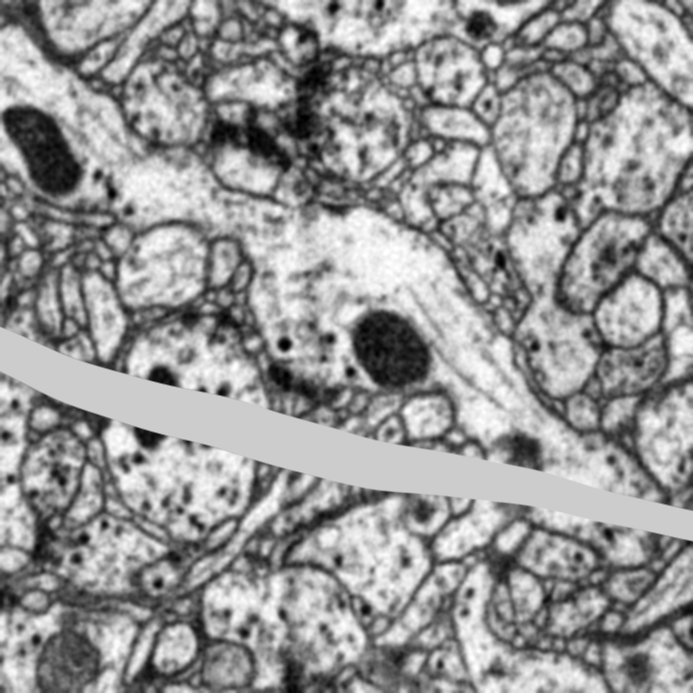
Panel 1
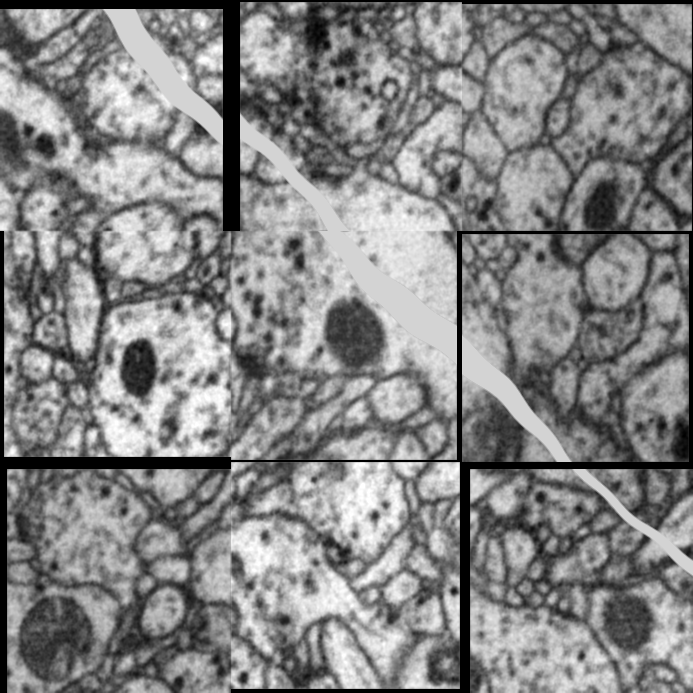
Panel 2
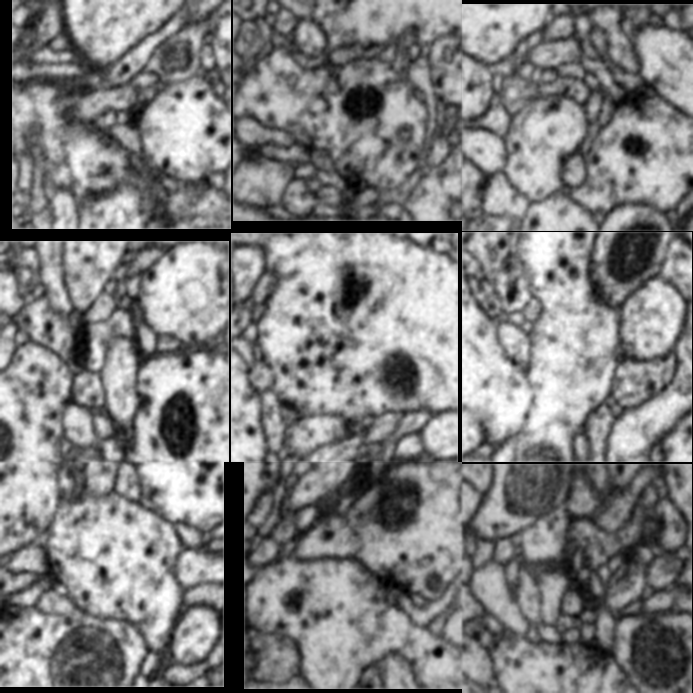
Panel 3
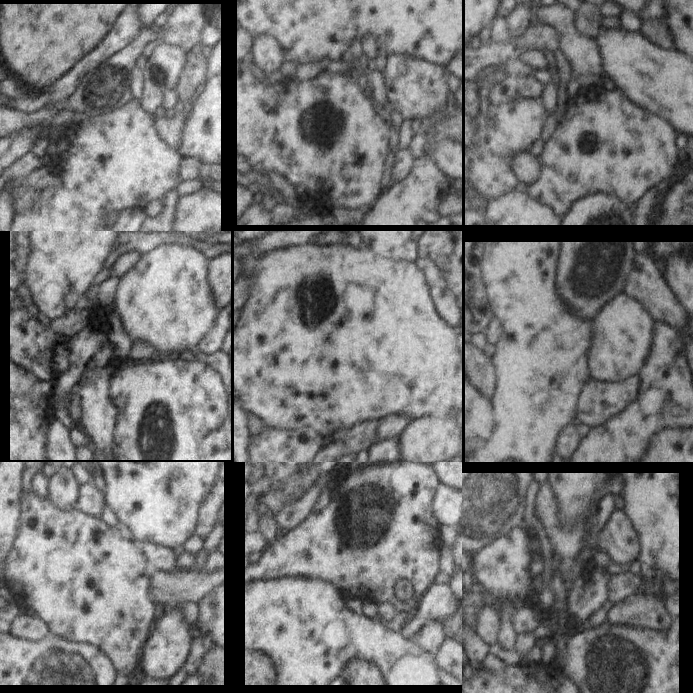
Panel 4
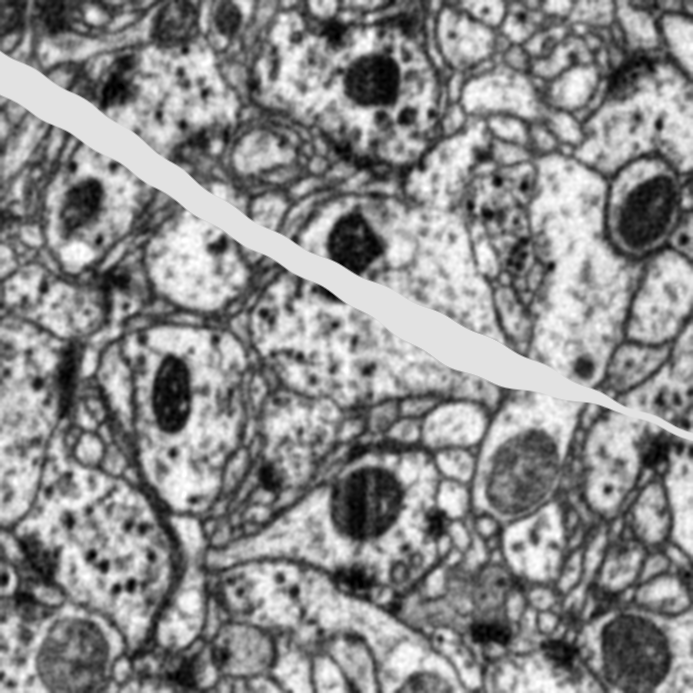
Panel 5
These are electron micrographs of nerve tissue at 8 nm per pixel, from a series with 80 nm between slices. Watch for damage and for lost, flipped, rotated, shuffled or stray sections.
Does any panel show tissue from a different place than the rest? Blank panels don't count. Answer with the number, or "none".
none

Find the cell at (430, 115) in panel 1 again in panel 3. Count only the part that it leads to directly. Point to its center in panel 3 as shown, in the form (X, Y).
(486, 150)

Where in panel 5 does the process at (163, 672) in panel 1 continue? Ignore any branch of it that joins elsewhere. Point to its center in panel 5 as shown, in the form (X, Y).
(185, 614)

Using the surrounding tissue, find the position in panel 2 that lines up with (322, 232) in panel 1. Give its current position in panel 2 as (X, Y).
(301, 212)

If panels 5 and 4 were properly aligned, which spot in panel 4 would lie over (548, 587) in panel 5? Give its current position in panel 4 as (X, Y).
(527, 611)

